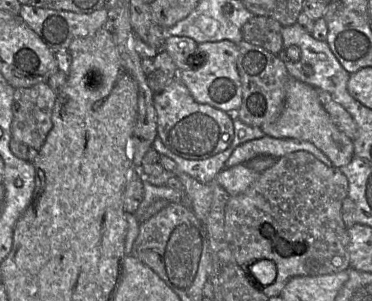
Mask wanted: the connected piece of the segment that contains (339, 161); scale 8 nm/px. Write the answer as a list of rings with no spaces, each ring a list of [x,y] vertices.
[[[292,76],[286,83],[286,98],[281,114],[274,122],[261,125],[260,129],[271,137],[311,142],[331,160],[333,167],[340,168],[349,164],[354,155],[353,140],[334,124],[322,106],[316,89]]]

